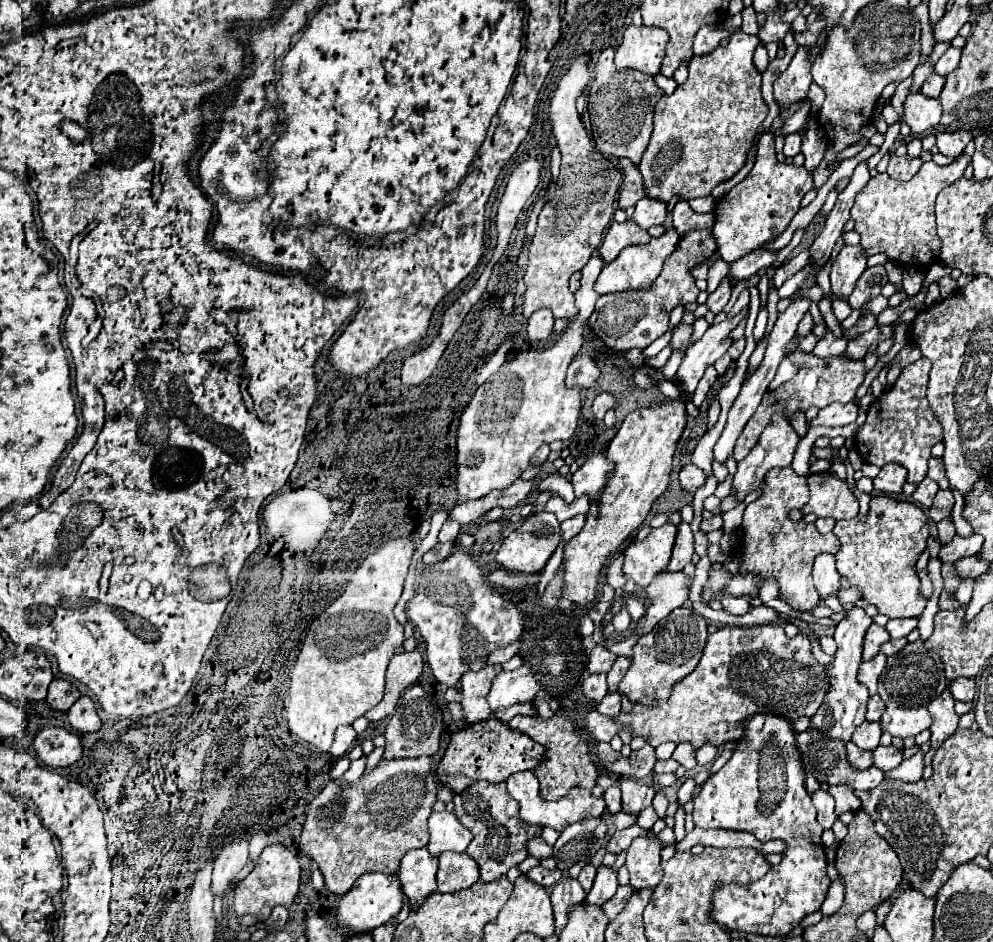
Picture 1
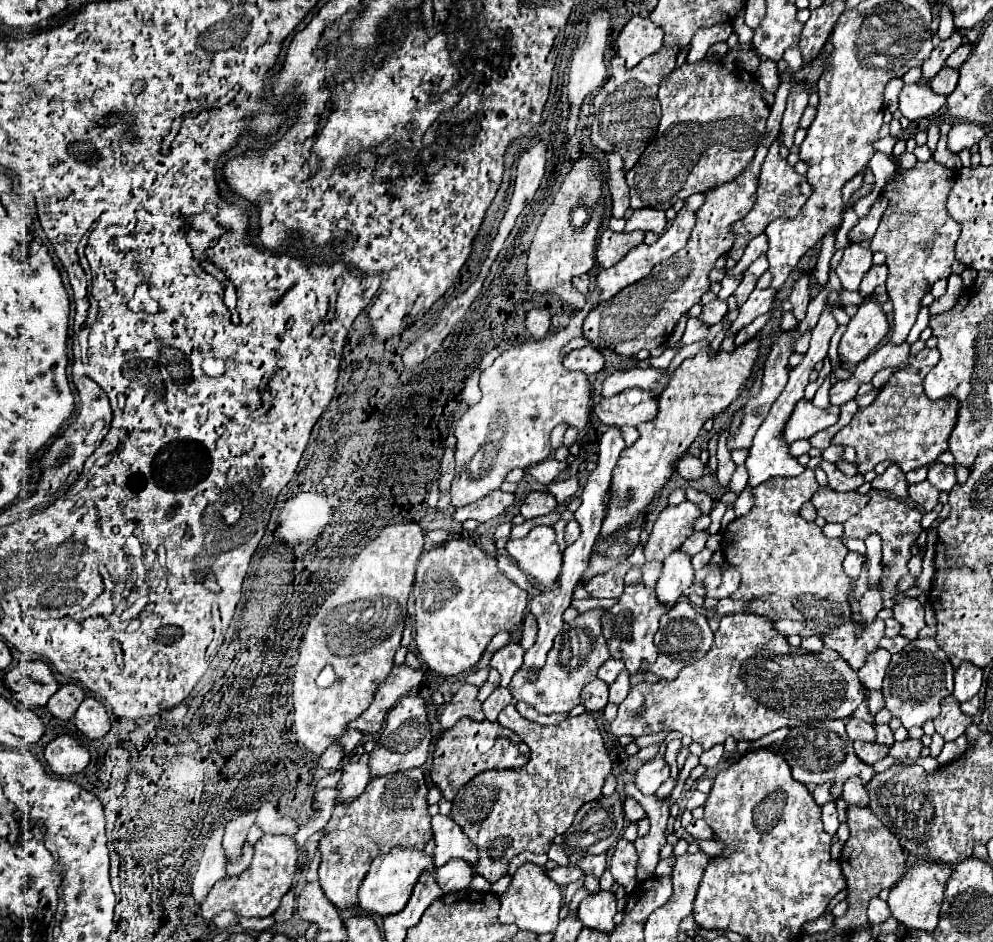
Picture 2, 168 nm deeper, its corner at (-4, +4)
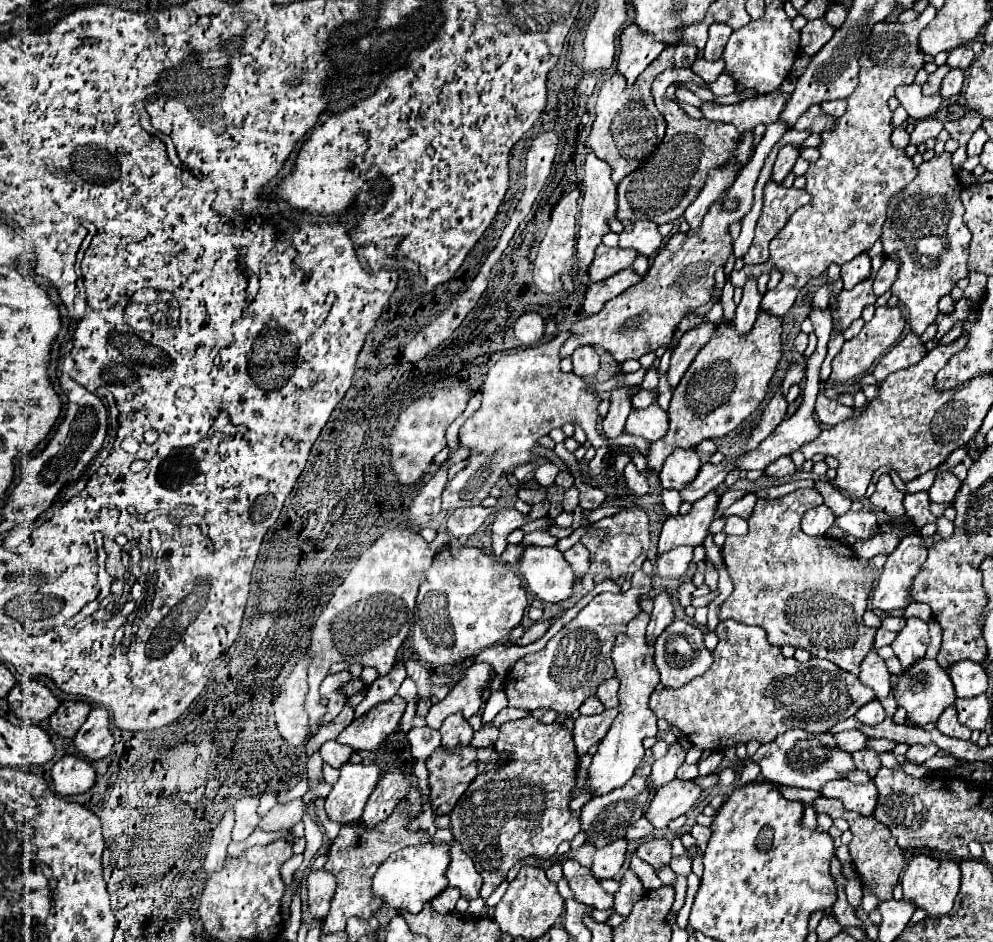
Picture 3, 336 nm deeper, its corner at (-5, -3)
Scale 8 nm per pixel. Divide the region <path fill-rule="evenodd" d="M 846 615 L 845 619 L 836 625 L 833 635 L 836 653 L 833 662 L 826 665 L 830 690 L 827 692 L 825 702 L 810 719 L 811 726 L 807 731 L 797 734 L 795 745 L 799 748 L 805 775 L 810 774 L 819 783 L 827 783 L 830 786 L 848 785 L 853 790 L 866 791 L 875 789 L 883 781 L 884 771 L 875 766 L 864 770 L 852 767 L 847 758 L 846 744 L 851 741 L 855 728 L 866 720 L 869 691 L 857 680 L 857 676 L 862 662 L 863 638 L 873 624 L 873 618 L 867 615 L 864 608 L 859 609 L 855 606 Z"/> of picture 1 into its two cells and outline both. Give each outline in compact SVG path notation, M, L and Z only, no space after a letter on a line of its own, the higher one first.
M854 606L846 615L845 619L836 625L833 635L836 653L834 653L833 662L826 665L827 676L830 678L830 690L827 692L825 702L810 719L811 726L819 729L819 732L841 740L845 744L851 741L855 728L866 720L869 691L857 680L857 676L862 662L863 638L867 629L873 624L873 618L867 615L864 608L859 609Z
M810 726L807 731L797 734L795 745L799 748L804 774L810 774L819 783L827 783L830 786L848 785L853 790L866 791L875 789L885 778L884 771L878 767L872 766L864 770L852 767L847 758L845 742L826 736L813 726Z

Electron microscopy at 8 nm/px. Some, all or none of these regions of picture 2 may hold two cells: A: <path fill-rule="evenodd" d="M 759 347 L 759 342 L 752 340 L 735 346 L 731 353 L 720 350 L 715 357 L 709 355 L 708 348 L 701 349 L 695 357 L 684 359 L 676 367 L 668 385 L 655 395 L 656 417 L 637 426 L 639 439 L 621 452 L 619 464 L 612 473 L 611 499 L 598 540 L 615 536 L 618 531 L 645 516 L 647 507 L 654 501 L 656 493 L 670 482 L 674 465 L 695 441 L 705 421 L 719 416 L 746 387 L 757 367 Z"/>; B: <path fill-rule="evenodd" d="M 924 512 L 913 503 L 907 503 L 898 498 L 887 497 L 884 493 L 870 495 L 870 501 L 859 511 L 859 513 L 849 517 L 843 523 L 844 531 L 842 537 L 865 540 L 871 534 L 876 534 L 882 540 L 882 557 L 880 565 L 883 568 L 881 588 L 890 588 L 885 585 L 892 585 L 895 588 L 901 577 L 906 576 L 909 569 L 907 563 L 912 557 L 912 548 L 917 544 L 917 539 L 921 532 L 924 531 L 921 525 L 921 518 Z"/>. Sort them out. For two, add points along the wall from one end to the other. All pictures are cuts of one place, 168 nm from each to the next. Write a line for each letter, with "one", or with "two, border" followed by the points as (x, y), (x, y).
A: one
B: one

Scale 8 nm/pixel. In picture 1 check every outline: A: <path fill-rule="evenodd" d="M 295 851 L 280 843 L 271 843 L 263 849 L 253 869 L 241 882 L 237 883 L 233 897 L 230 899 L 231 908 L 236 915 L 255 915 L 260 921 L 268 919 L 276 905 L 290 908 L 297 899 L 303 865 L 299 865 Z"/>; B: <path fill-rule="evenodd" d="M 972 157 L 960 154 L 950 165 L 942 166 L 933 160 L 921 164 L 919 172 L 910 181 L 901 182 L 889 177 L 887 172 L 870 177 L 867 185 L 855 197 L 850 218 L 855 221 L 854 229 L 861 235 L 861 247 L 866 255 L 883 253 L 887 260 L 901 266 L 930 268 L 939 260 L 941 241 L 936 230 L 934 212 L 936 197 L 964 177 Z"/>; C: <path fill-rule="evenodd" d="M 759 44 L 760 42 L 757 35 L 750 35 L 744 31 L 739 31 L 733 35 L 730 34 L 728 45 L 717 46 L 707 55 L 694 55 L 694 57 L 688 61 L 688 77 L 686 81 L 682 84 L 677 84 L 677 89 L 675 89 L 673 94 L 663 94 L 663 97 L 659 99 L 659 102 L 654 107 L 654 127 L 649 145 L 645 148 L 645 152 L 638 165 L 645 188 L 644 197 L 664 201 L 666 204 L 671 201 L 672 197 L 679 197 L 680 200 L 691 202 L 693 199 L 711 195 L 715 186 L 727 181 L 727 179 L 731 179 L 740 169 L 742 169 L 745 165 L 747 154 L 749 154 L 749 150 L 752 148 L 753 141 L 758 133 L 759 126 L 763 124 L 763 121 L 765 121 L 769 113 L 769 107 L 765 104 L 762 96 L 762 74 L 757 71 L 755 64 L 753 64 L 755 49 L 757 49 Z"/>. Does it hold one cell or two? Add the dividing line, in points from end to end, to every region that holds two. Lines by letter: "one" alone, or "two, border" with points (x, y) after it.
A: one
B: one
C: one

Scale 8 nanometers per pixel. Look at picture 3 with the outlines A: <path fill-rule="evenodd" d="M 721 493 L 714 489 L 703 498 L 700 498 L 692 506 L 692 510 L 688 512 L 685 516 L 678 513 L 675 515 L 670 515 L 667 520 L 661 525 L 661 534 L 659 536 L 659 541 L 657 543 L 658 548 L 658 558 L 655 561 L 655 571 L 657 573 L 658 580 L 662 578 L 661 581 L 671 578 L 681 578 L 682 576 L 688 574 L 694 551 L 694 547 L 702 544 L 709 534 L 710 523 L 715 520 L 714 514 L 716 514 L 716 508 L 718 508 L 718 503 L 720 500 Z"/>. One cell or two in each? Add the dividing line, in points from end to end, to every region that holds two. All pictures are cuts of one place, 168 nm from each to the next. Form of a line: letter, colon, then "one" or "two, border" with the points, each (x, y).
A: two, border (693, 547), (672, 547), (658, 555)

